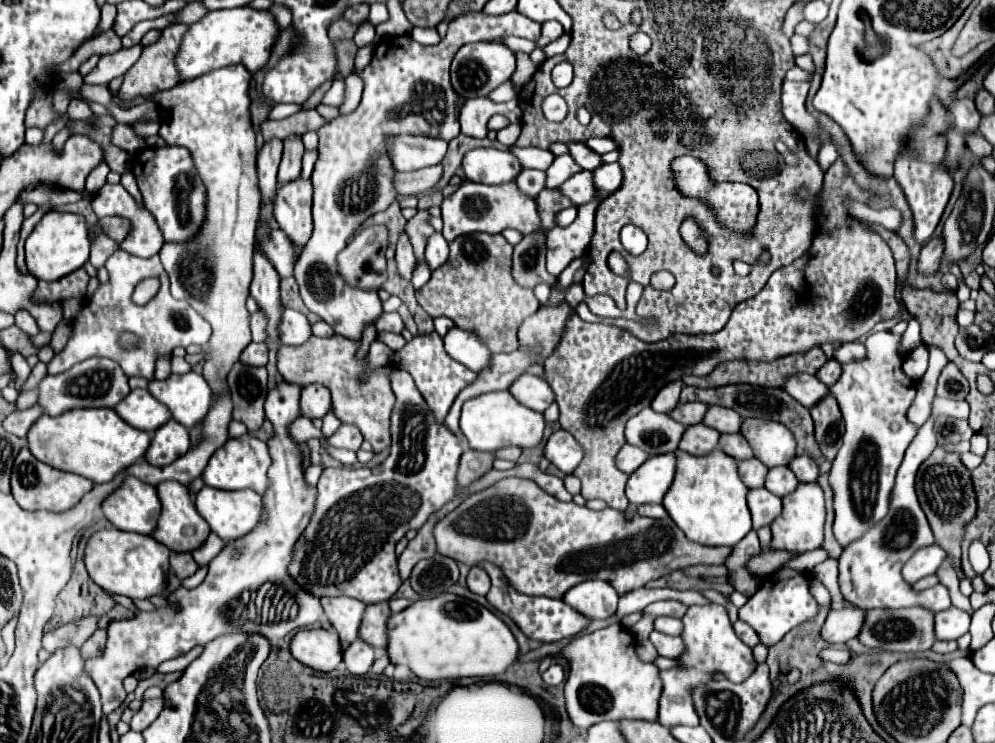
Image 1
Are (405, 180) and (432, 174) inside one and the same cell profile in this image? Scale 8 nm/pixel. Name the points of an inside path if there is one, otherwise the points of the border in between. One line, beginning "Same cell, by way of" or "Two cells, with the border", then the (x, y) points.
Same cell, by way of (419, 174)

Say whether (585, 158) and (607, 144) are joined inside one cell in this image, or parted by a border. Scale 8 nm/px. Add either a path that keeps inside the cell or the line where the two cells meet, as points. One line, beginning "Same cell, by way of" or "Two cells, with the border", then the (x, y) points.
Two cells, with the border (583, 142), (583, 145), (586, 145), (589, 149), (591, 149), (591, 151), (594, 151), (595, 153), (598, 153), (601, 156)

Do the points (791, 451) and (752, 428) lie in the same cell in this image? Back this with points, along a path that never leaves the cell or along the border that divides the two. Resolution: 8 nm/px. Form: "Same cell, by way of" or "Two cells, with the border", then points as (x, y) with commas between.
Same cell, by way of (769, 441)

